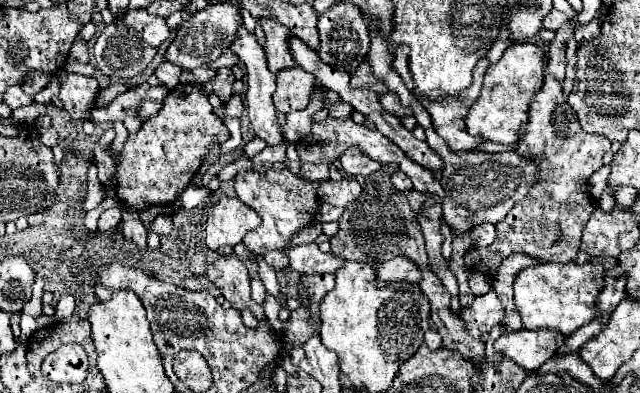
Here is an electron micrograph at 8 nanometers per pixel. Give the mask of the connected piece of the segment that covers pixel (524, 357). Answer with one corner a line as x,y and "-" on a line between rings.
546,328
538,330
518,330
504,332
496,342
496,352
512,358
528,372
536,372
546,360
550,360
558,348
566,342
560,332
550,332

